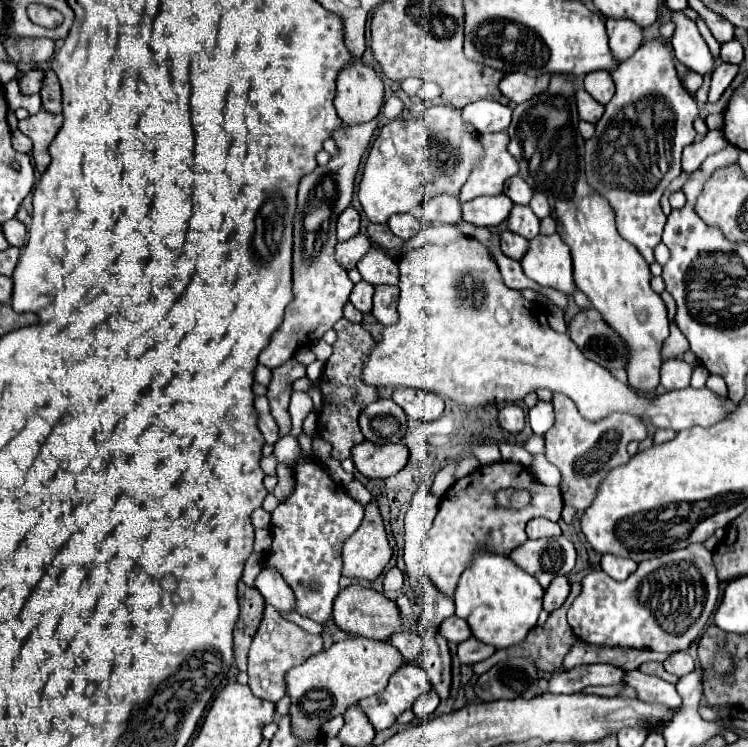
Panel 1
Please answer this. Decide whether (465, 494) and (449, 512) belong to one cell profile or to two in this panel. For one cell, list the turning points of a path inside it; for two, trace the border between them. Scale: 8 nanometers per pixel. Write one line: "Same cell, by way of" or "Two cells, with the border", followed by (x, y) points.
Same cell, by way of (458, 504)

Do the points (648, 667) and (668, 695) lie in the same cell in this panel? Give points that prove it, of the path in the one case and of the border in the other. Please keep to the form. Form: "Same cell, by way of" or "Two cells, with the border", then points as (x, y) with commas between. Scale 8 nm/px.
Two cells, with the border (639, 669), (641, 672), (644, 672), (645, 674), (658, 676), (659, 678), (662, 678), (663, 680), (666, 680), (667, 682), (676, 685)

